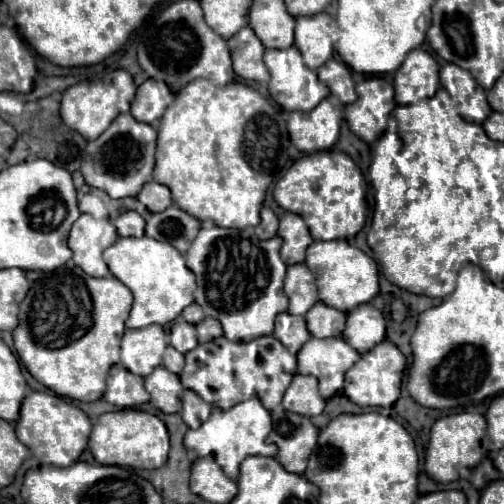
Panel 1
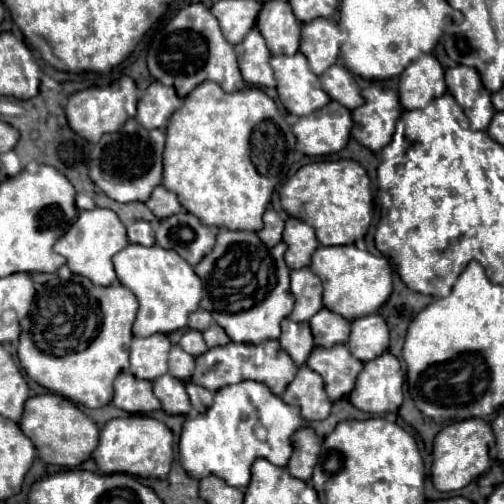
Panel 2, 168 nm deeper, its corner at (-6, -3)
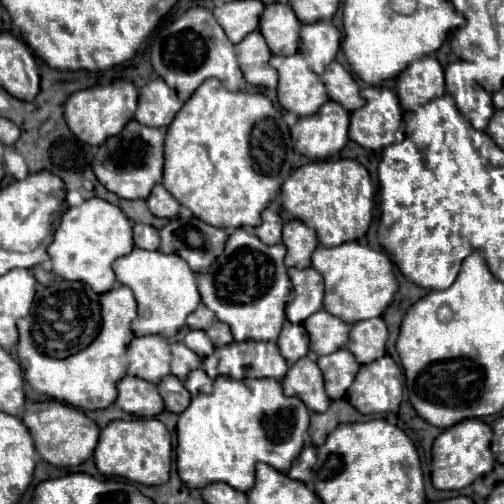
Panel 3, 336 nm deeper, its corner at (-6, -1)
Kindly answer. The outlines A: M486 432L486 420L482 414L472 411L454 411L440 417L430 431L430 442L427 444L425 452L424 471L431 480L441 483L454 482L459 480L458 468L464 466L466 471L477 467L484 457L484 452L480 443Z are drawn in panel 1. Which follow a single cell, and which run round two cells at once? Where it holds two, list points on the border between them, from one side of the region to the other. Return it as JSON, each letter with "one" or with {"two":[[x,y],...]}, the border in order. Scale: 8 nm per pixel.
{"A":"one"}

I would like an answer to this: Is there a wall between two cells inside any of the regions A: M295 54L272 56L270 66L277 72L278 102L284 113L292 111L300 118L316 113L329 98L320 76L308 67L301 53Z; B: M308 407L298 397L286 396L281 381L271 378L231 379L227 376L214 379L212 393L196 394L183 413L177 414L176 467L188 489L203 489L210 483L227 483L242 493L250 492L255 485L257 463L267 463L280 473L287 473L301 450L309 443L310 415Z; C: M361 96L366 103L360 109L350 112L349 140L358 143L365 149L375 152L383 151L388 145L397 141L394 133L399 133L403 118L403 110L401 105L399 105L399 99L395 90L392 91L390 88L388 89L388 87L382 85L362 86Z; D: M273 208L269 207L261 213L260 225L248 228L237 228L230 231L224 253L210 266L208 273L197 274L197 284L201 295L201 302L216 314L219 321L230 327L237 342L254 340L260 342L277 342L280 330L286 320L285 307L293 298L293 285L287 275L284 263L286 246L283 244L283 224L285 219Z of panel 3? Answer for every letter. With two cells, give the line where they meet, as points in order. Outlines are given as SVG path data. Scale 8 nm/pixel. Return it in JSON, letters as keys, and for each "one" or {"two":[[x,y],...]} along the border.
{"A":"one","B":"one","C":"one","D":{"two":[[252,229],[251,231],[266,244],[282,242]]}}

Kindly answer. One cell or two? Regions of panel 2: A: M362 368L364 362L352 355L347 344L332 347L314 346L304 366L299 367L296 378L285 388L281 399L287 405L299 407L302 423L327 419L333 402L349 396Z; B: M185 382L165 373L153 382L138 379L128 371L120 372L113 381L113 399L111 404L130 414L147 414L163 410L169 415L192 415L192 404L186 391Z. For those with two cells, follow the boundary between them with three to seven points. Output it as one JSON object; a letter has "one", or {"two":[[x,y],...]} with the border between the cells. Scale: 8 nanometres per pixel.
{"A":{"two":[[304,364],[321,377],[325,393],[333,401]]},"B":{"two":[[153,382],[153,395],[159,401],[161,409]]}}

